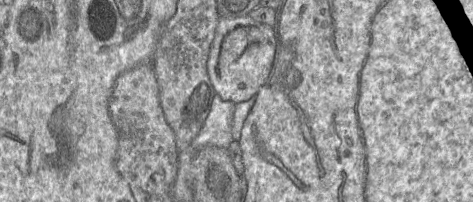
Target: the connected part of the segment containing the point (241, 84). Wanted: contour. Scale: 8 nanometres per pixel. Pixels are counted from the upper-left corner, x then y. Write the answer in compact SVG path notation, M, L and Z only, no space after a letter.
M248 16L219 17L207 61L207 73L215 94L234 105L256 96L270 76L275 52L273 27L255 22Z

